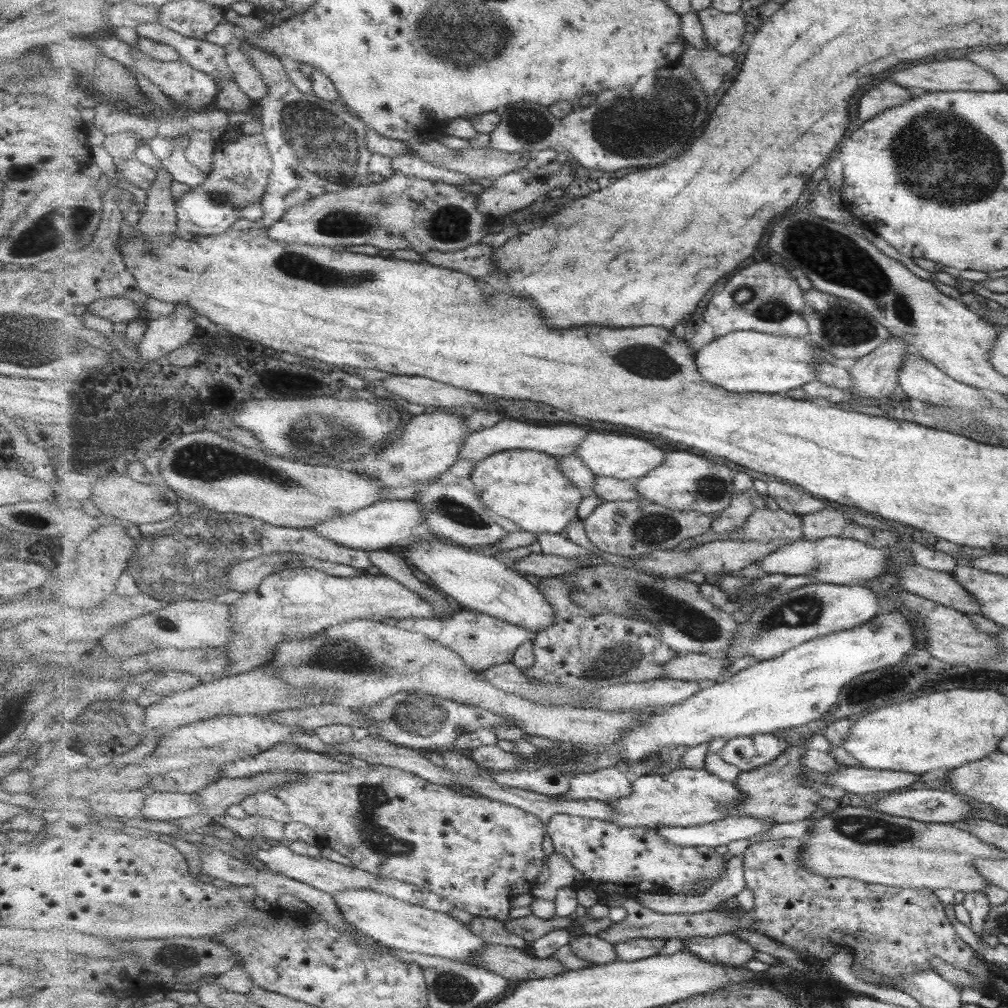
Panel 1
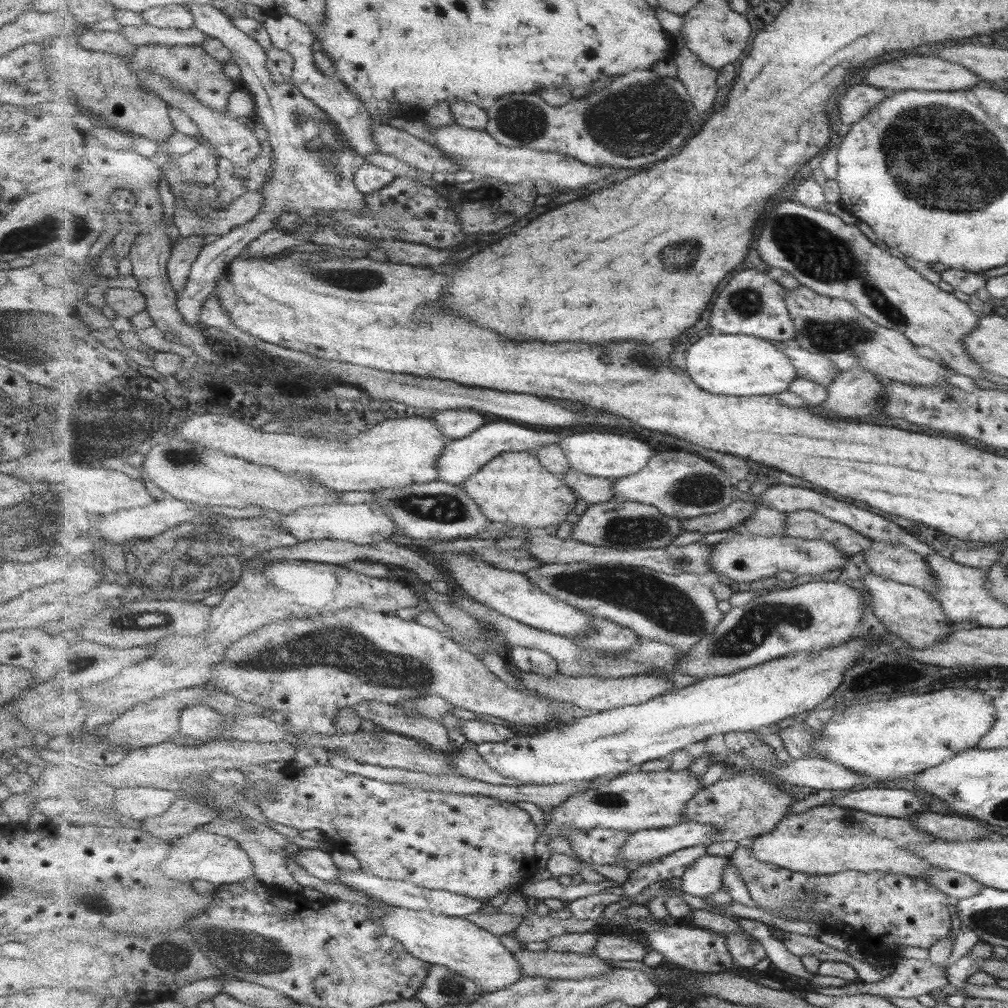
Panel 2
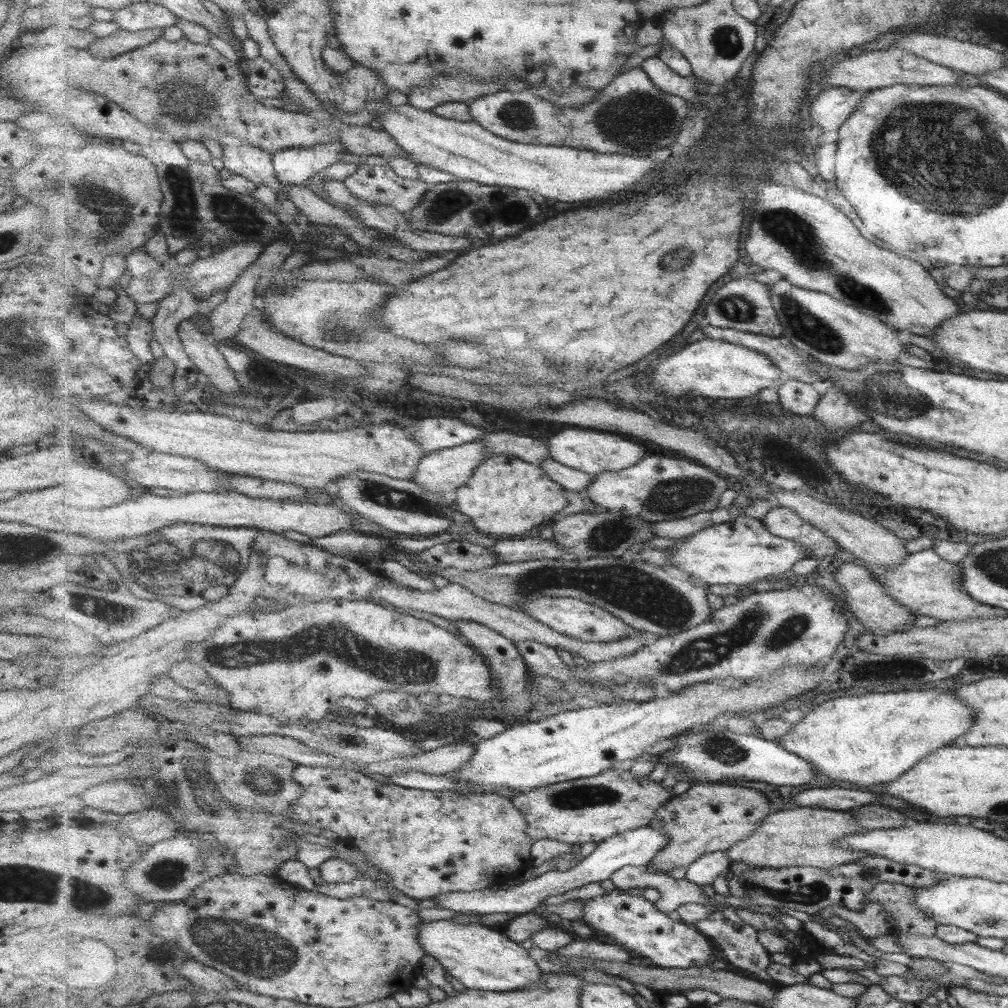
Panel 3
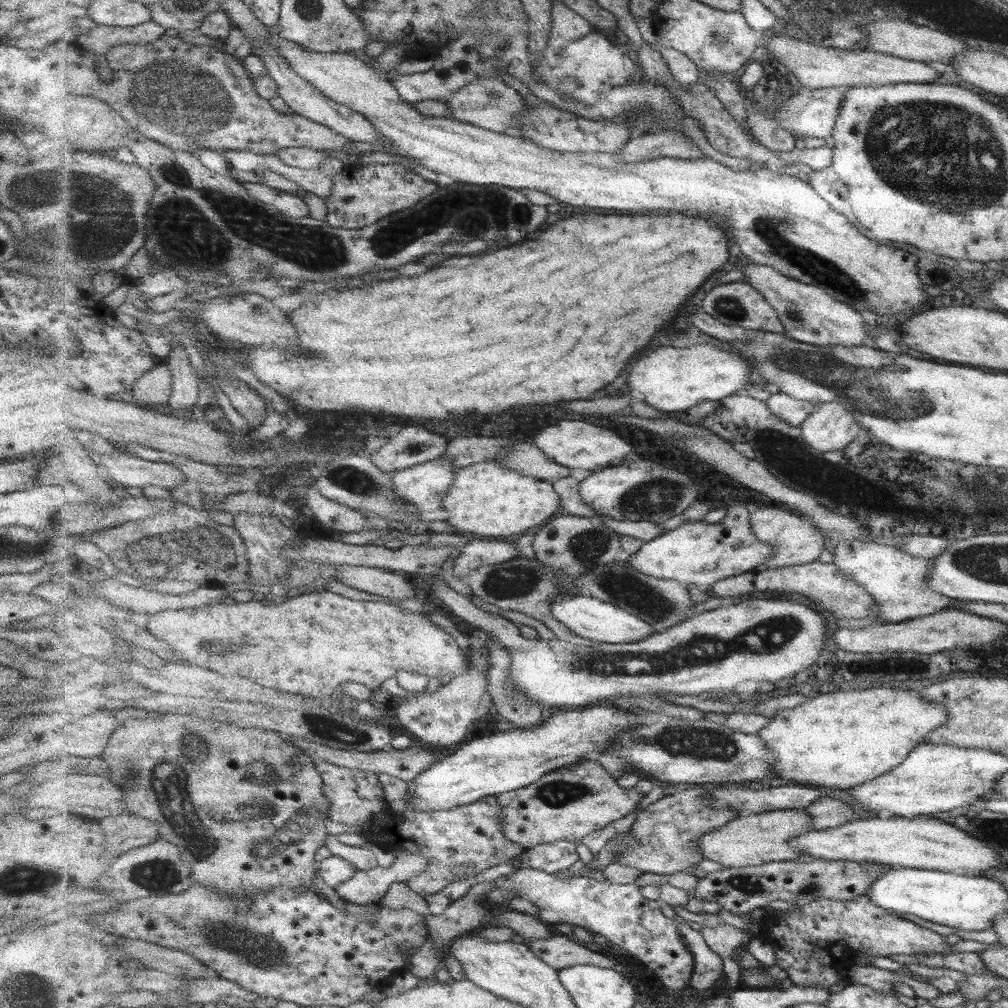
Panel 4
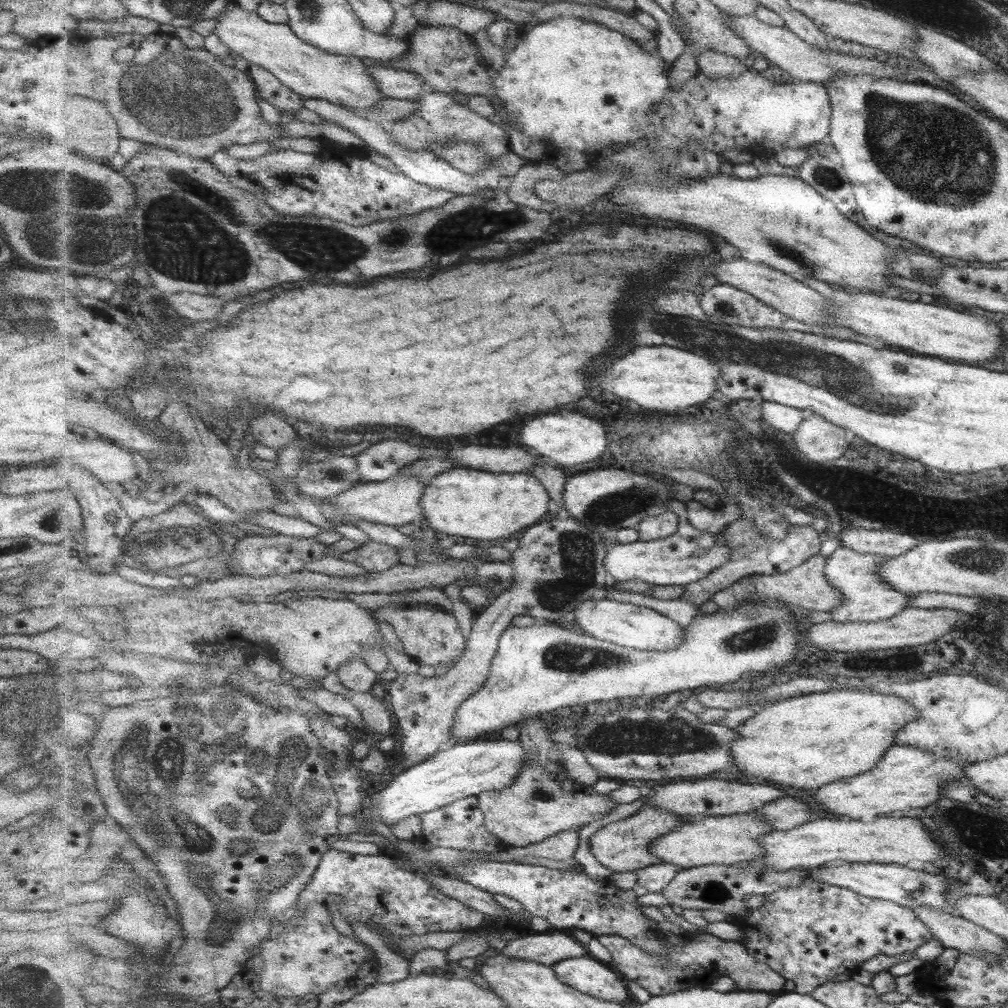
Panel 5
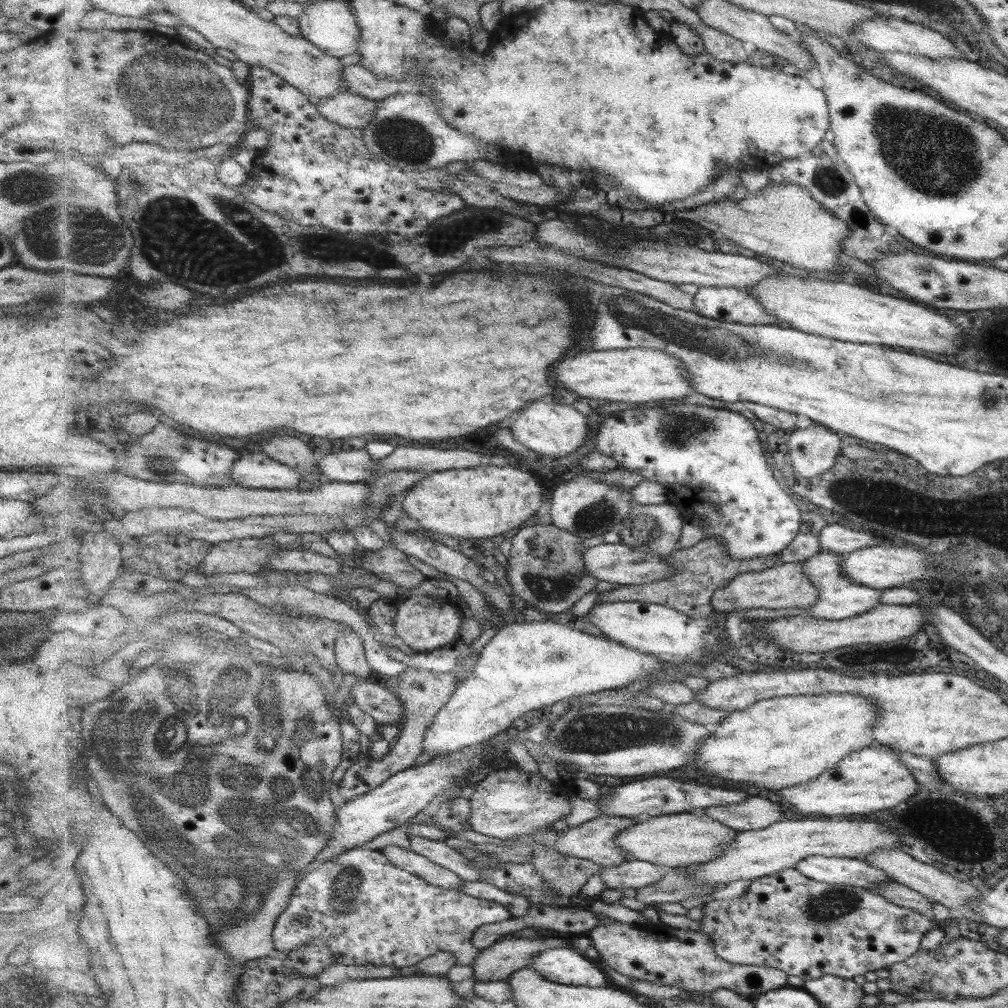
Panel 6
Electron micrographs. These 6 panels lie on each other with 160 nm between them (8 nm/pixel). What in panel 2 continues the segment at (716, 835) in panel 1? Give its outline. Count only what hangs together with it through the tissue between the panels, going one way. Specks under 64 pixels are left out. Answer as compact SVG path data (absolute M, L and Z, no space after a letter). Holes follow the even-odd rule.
M683 822L665 828L640 830L630 833L620 857L628 861L647 863L683 848L709 846L713 844L716 834L718 830L713 825L699 822Z

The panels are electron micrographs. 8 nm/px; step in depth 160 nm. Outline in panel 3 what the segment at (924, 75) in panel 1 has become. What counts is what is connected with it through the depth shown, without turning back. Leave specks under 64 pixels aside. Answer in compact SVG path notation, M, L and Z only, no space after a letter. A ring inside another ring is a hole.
M877 50L877 52L865 52L861 56L847 58L839 62L835 68L829 70L827 74L827 84L835 86L851 87L851 90L866 92L871 89L885 88L895 84L919 84L919 86L937 86L937 84L955 84L959 80L957 72L927 62L925 58L913 56L911 52L905 50Z

